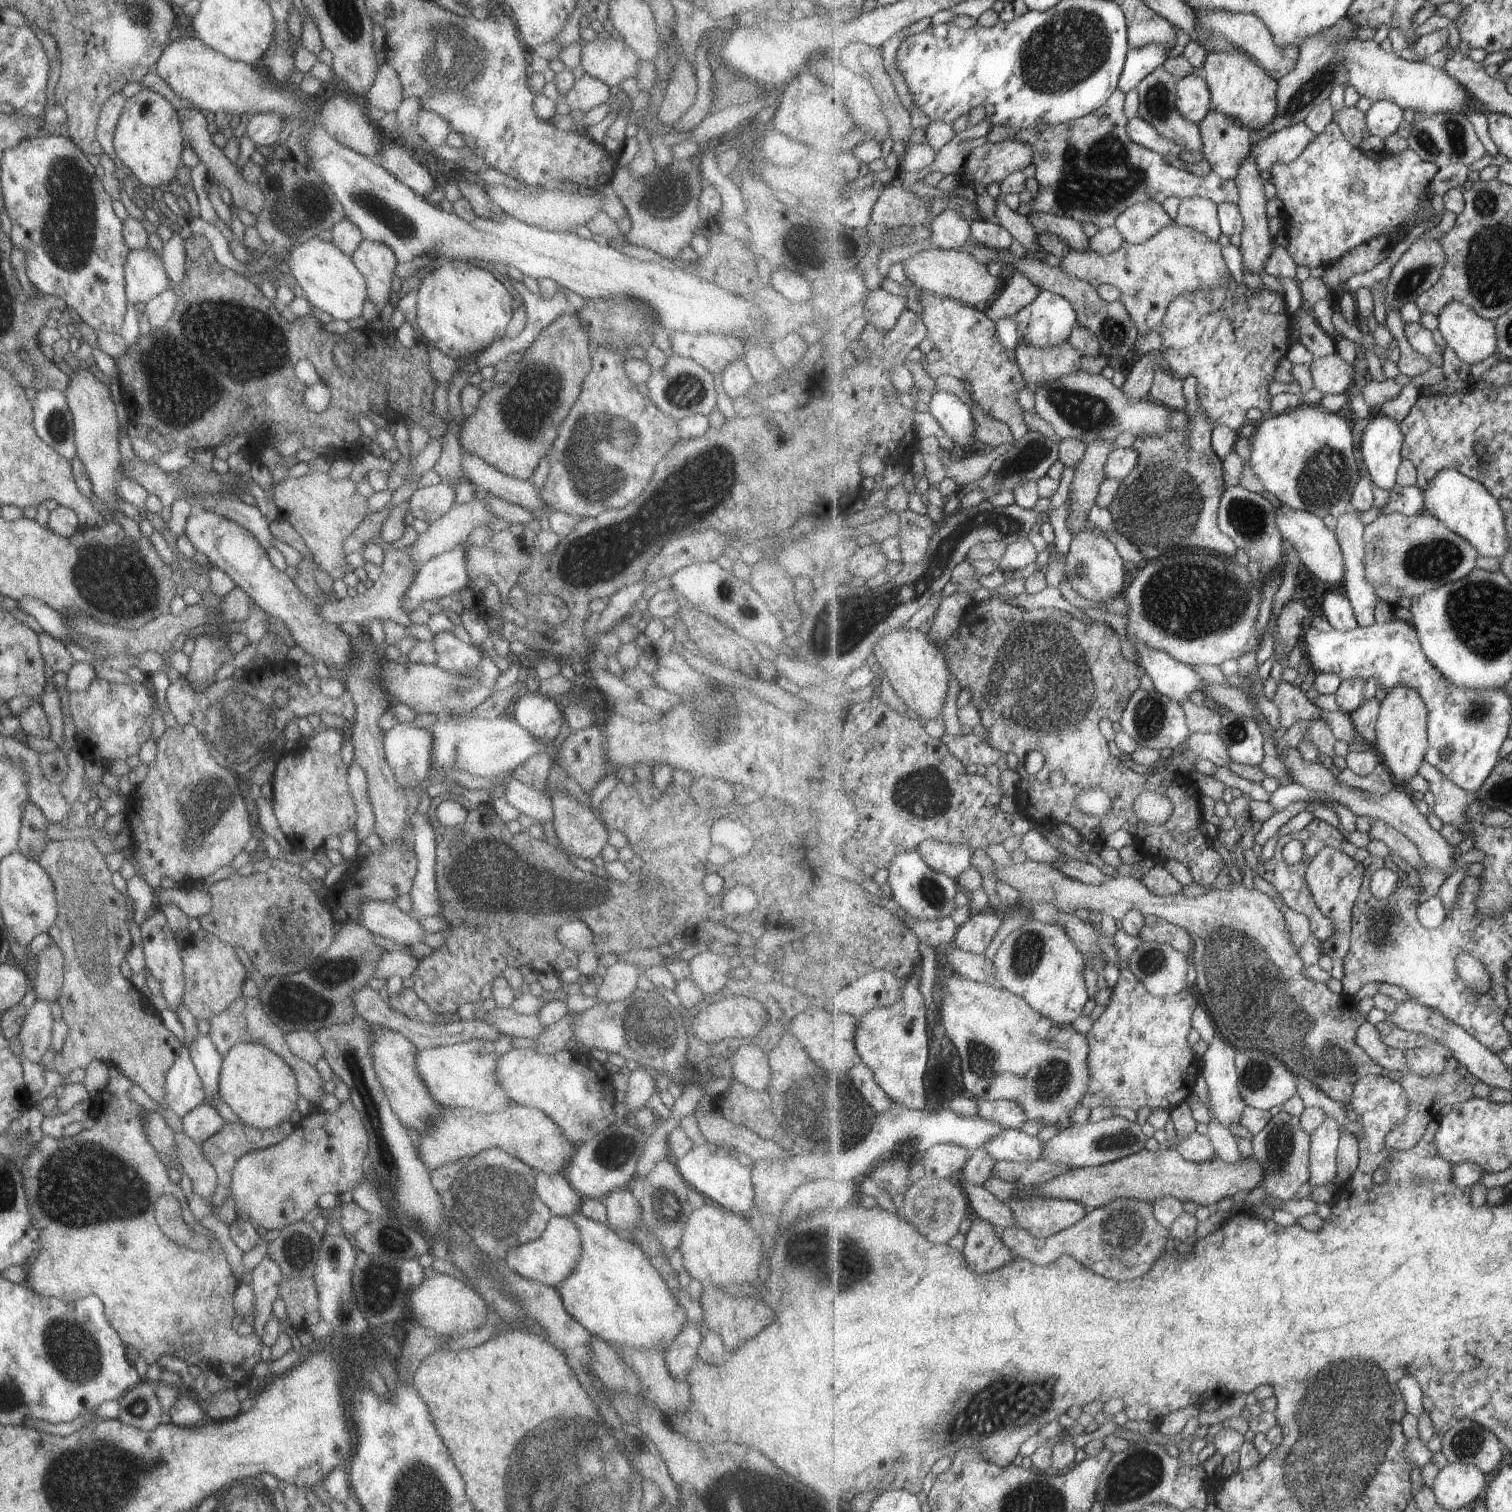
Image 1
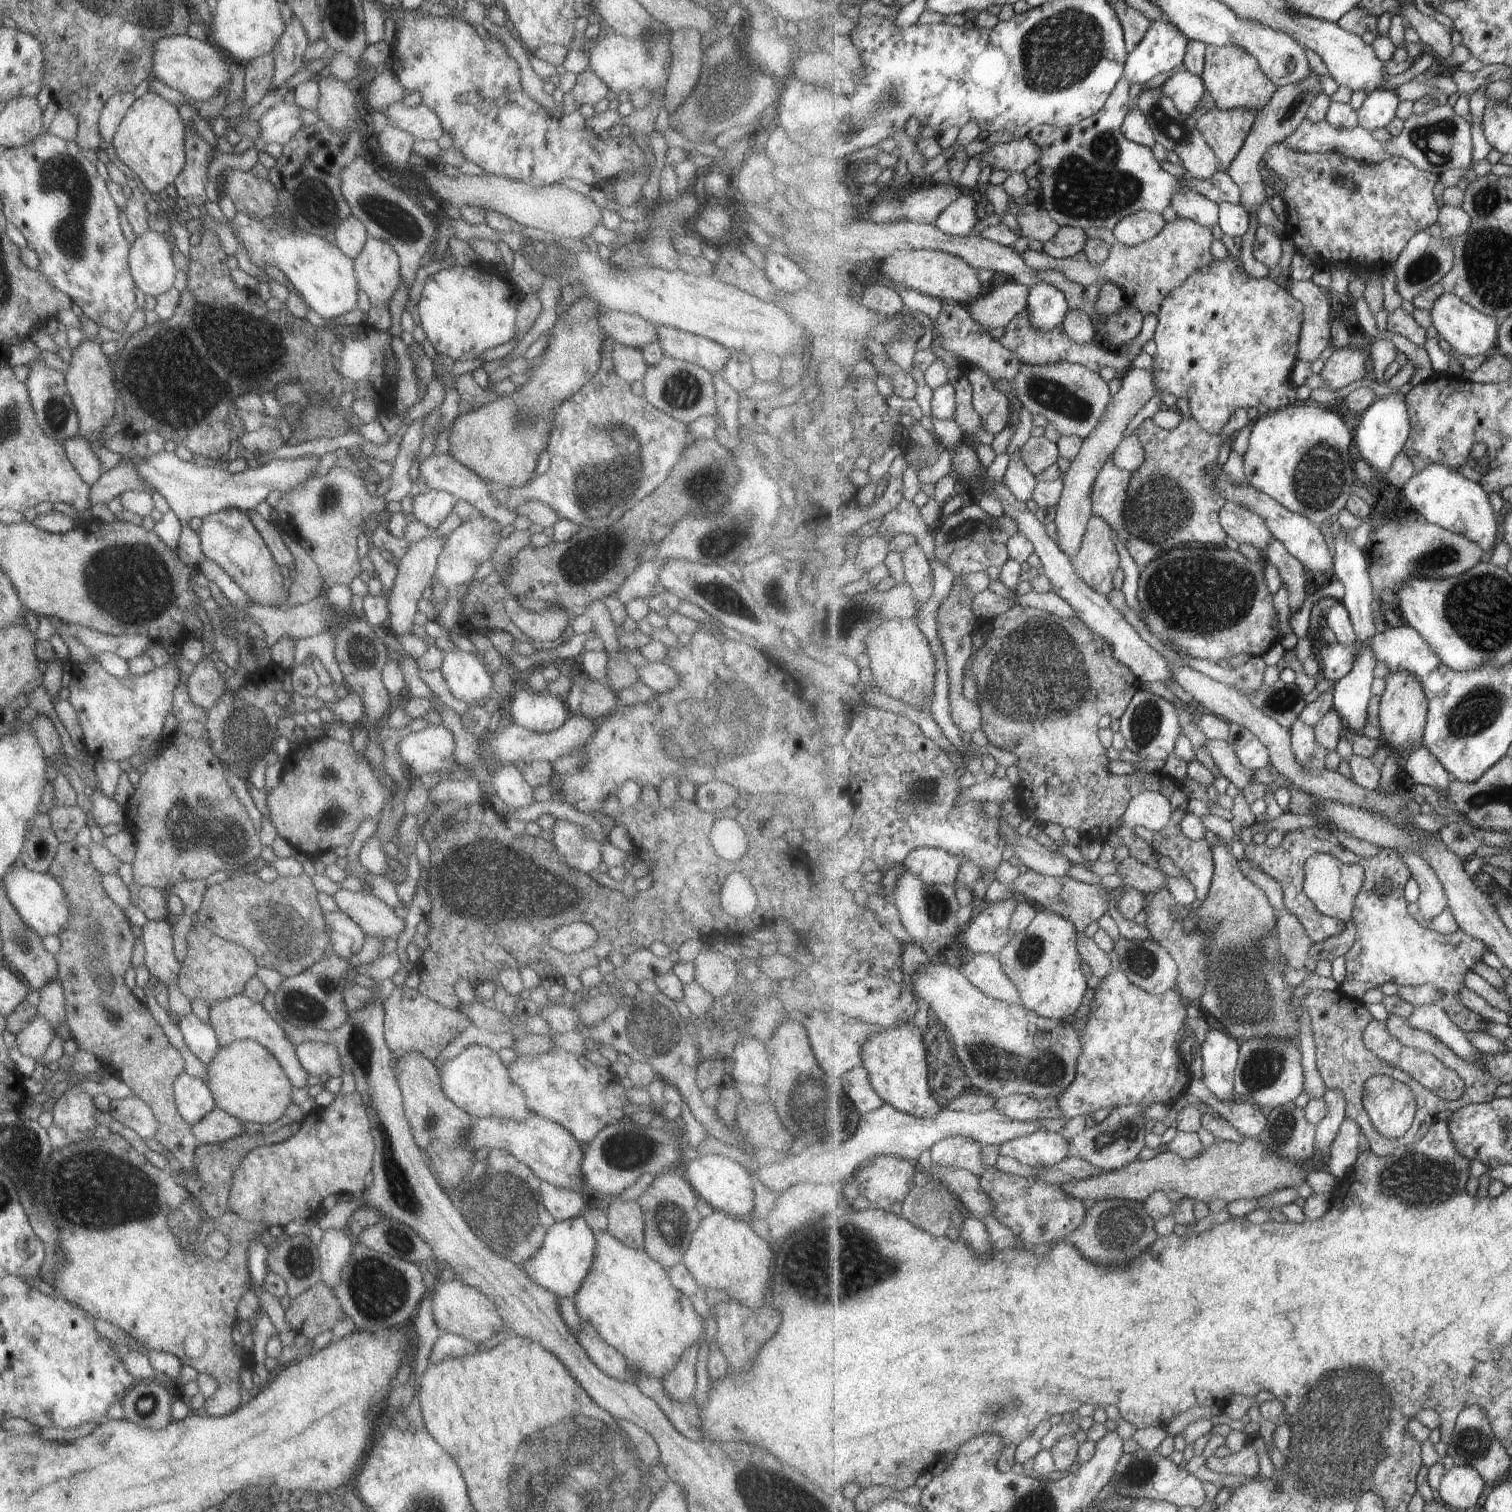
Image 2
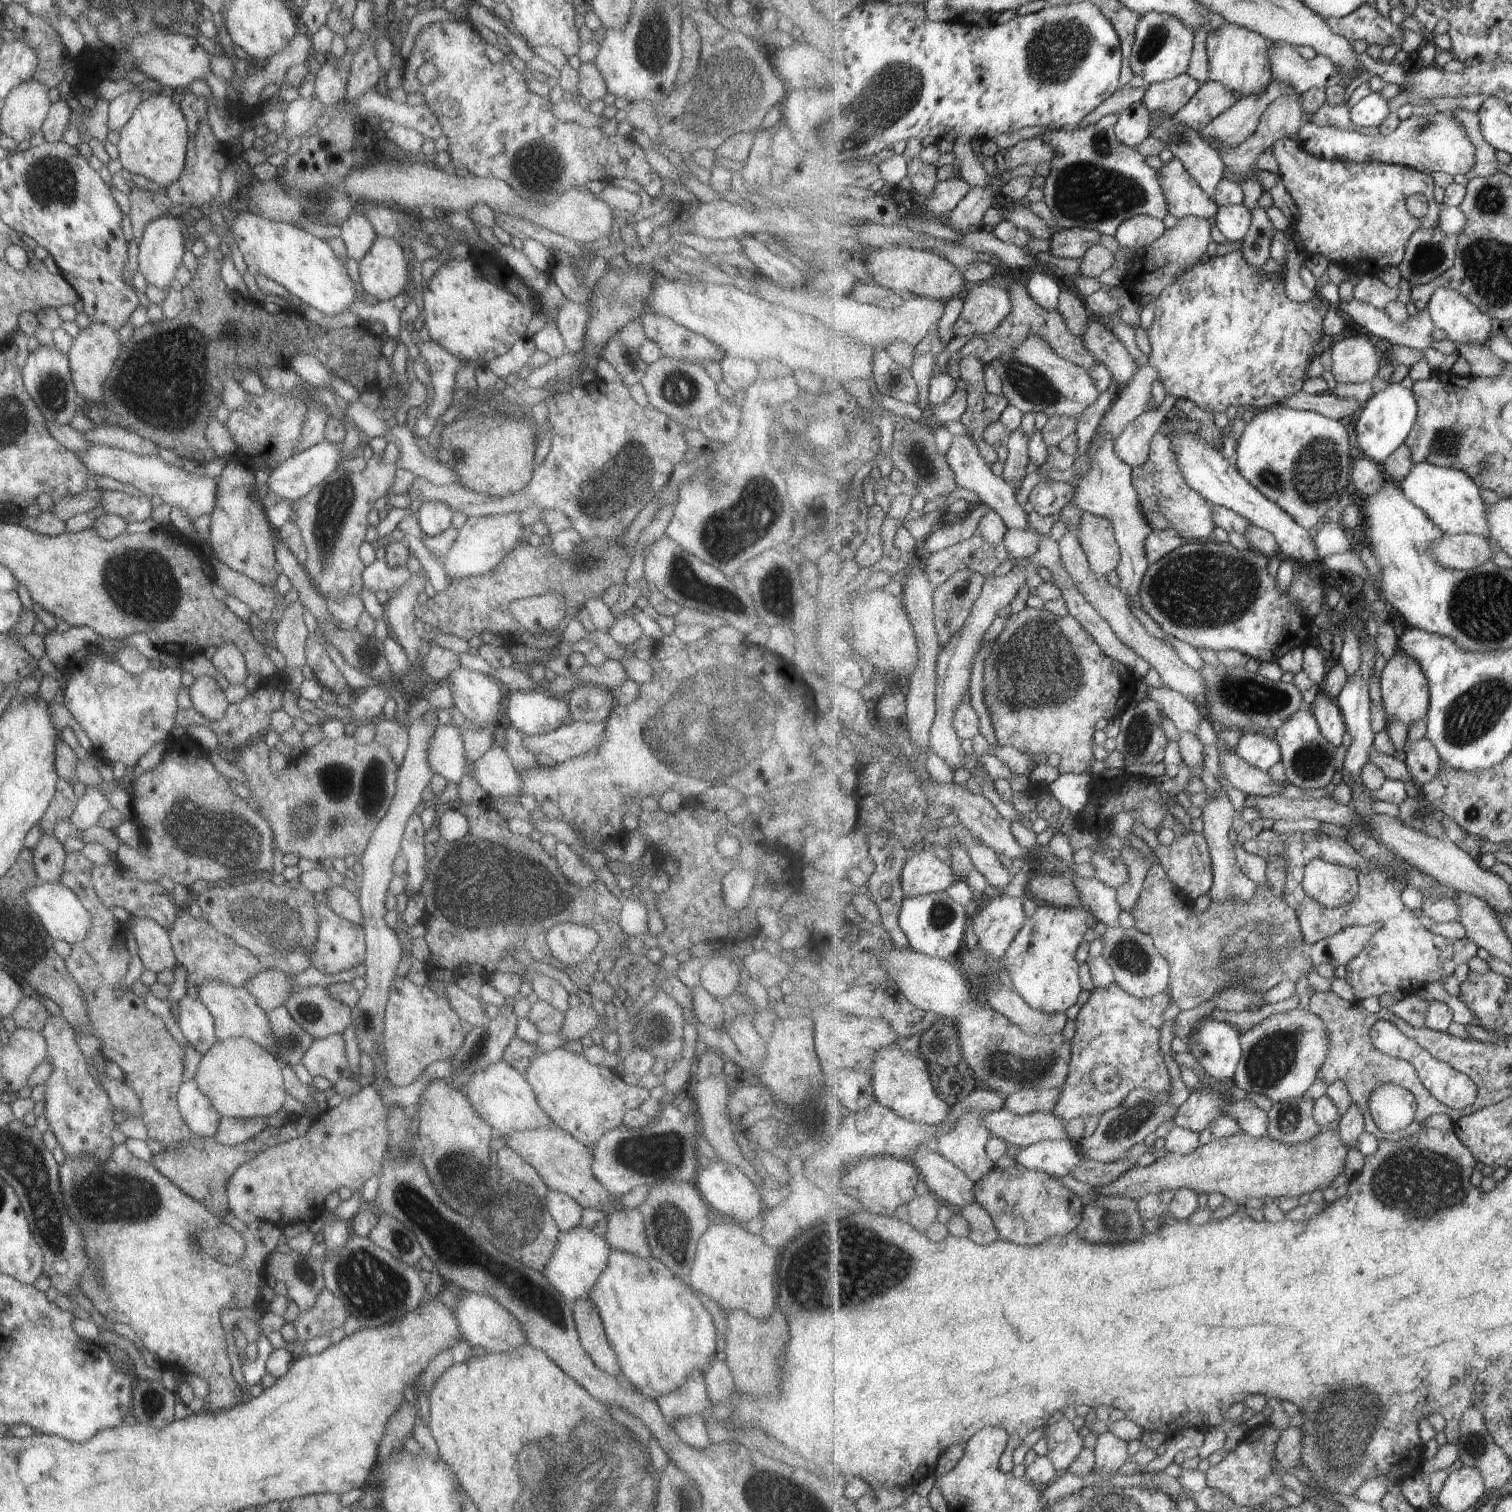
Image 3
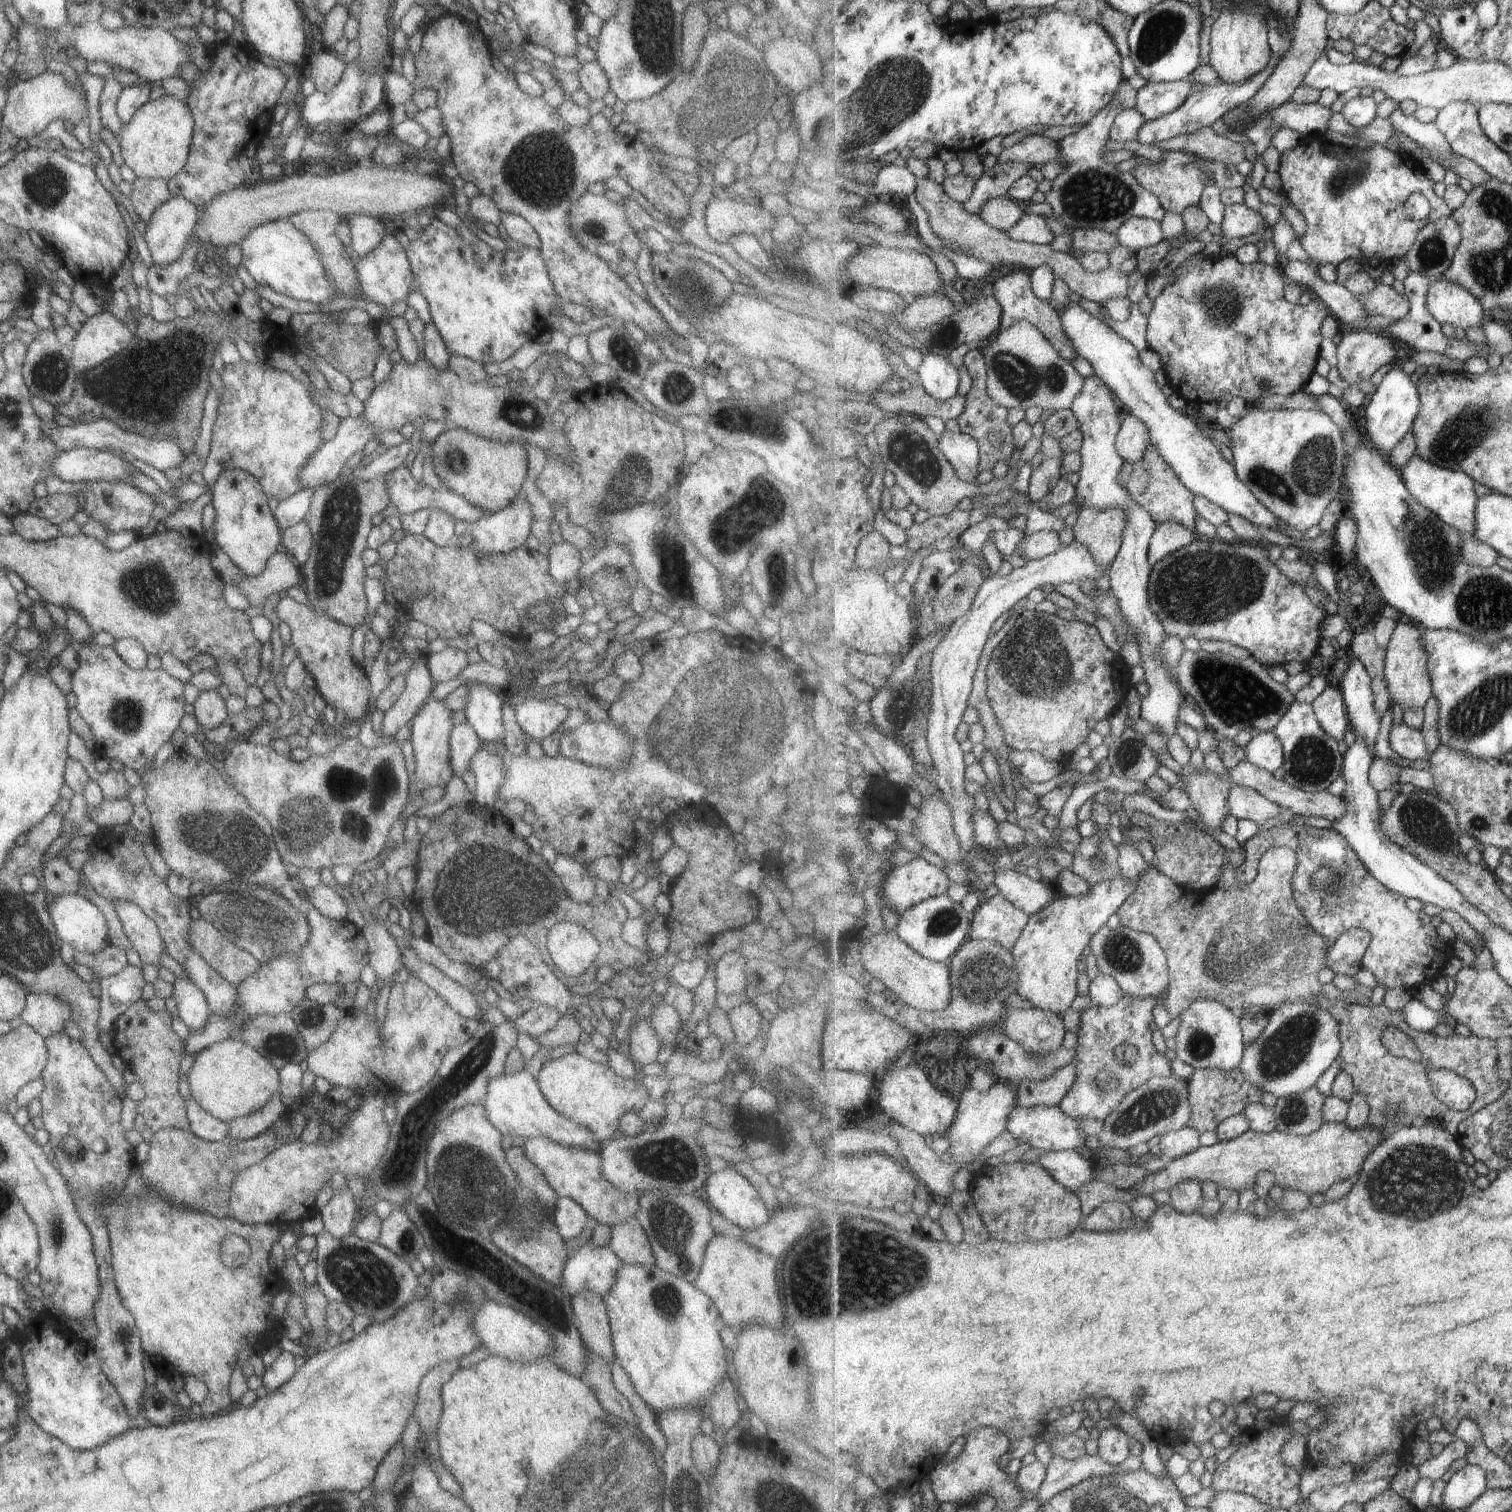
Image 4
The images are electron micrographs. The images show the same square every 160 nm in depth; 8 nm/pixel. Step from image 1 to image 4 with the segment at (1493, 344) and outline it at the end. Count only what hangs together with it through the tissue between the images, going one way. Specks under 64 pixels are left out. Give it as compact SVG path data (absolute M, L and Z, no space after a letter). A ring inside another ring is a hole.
M1447 277L1433 278L1427 297L1429 312L1440 322L1467 330L1481 327L1486 310L1467 287L1451 282Z

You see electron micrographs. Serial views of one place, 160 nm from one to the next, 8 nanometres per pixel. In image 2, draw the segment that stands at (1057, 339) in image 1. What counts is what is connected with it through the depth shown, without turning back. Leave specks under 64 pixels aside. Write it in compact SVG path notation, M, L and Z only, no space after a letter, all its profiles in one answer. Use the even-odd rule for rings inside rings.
M1040 282L1030 288L1027 310L1032 323L1041 330L1050 331L1062 326L1069 309L1066 294L1059 287Z

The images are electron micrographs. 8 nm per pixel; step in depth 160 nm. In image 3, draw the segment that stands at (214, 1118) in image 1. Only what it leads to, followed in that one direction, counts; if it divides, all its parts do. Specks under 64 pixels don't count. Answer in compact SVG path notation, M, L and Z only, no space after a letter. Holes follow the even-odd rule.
M220 1117L215 1134L211 1138L222 1145L236 1145L254 1137L265 1128L267 1117L239 1119Z

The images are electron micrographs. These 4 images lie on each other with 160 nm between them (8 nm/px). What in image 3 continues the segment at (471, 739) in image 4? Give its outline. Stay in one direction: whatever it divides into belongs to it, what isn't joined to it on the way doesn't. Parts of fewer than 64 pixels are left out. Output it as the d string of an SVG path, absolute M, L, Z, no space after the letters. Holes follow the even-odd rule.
M450 722L436 726L429 739L426 759L429 768L439 776L443 776L446 782L459 783L459 778L466 770L464 748L462 745L463 727L458 727Z

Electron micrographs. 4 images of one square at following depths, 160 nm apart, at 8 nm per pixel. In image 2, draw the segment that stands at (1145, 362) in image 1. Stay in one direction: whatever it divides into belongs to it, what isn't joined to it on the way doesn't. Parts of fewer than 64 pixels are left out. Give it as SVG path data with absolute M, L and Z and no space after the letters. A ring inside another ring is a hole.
M1133 368L1122 379L1119 392L1112 398L1111 404L1106 408L1106 414L1098 422L1097 428L1089 437L1084 439L1082 451L1072 460L1070 469L1062 474L1064 491L1056 509L1056 526L1058 530L1058 543L1061 550L1071 559L1079 554L1081 545L1087 532L1087 527L1093 518L1092 488L1103 468L1105 461L1113 456L1115 449L1121 444L1123 433L1129 426L1130 420L1139 414L1139 411L1155 396L1156 389L1153 372L1145 368Z

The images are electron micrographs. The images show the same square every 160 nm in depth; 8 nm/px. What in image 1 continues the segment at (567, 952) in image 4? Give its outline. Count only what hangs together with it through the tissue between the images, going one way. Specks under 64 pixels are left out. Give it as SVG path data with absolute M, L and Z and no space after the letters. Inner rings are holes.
M582 920L569 921L557 927L556 939L564 948L571 948L577 953L577 967L581 980L593 976L598 956L592 936L593 930Z

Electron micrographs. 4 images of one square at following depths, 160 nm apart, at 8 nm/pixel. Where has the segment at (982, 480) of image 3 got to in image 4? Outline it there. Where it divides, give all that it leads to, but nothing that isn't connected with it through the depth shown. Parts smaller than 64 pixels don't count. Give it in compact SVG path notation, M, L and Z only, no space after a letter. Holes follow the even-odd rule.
M945 430L940 436L940 449L961 480L975 483L980 472L980 446L976 438L967 433Z

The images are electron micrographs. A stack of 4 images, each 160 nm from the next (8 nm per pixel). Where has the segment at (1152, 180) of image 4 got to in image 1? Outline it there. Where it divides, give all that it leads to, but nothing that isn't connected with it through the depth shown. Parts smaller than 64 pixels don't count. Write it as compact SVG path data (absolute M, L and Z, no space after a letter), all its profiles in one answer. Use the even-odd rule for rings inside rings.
M1202 197L1182 199L1175 222L1183 226L1195 227L1195 230L1207 234L1215 241L1219 240L1223 232L1218 215L1218 203Z

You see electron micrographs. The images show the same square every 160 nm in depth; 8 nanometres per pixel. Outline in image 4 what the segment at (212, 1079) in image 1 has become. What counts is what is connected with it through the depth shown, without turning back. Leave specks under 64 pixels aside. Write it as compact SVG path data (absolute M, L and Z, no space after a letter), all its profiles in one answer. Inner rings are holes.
M187 977L172 982L172 996L178 1017L192 1031L202 1027L210 1013L203 993Z

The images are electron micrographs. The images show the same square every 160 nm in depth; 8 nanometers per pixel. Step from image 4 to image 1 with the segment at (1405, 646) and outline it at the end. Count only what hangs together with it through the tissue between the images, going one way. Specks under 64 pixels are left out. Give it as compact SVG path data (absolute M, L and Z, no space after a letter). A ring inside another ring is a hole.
M1396 686L1387 692L1382 700L1382 707L1376 726L1378 750L1382 763L1398 787L1406 787L1425 762L1430 745L1429 710L1420 692L1415 687Z

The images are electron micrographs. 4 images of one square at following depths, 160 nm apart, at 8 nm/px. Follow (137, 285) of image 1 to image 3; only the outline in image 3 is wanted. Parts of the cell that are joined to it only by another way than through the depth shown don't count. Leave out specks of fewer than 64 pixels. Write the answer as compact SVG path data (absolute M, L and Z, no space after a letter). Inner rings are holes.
M163 215L155 220L148 222L142 230L137 244L137 271L141 272L147 285L157 288L169 286L169 282L174 278L173 274L181 262L181 256L185 254L183 242L186 233L184 232L183 222L185 217L173 217Z

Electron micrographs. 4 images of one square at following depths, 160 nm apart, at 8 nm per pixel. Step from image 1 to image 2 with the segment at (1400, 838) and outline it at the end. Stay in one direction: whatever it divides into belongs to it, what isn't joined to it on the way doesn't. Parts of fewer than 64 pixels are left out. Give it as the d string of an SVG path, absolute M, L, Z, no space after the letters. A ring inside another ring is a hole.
M1410 851L1409 853L1399 854L1408 864L1412 878L1420 888L1417 904L1418 915L1422 921L1430 921L1442 915L1448 907L1448 896L1435 869L1427 859L1421 856L1421 852Z

